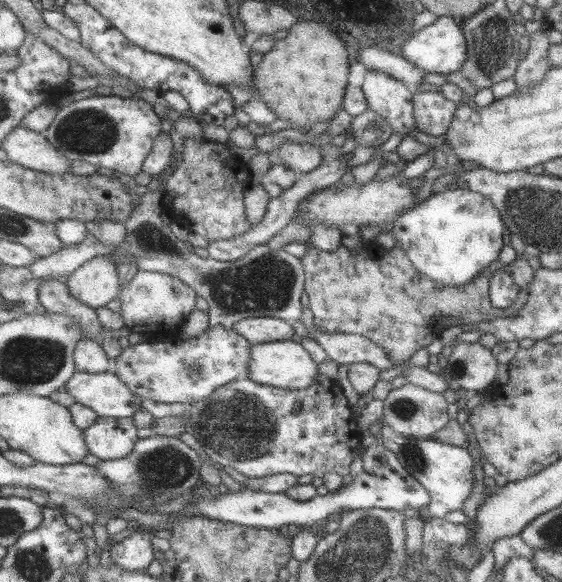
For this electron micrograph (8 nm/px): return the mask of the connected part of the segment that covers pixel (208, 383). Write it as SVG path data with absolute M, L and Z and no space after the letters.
M221 325L211 327L193 341L183 343L165 342L138 342L123 348L121 355L116 359L116 374L134 391L137 397L154 399L161 403L193 403L209 398L218 387L231 383L248 375L251 359L252 343L235 329L227 329Z

